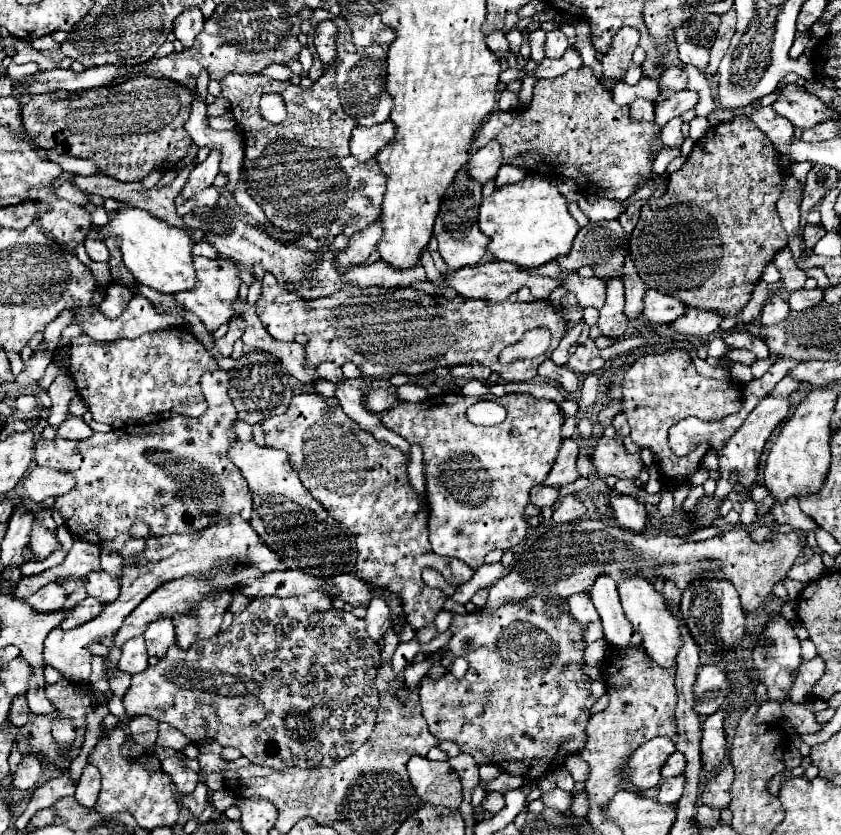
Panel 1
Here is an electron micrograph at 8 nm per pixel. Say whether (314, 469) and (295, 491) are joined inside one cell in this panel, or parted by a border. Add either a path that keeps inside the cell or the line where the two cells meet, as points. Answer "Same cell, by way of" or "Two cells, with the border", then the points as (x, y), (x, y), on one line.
Two cells, with the border (279, 450), (284, 450), (288, 454), (289, 462), (296, 470), (296, 473), (298, 473), (304, 487), (308, 488), (312, 497), (319, 501), (329, 513)

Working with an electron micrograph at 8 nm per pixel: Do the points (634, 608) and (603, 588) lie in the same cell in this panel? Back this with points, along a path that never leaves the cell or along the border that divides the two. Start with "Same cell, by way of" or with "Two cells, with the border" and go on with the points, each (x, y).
Two cells, with the border (617, 584), (622, 609), (632, 627), (635, 627), (635, 630), (642, 636), (645, 652)

